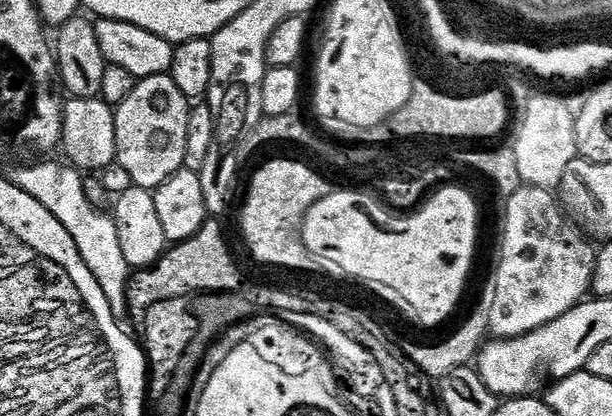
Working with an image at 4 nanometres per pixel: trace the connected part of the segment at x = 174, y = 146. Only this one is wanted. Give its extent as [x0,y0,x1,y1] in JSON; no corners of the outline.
[114,73,190,191]

